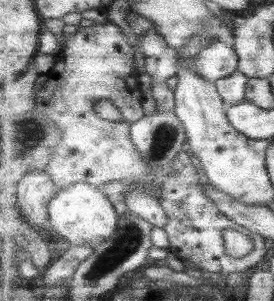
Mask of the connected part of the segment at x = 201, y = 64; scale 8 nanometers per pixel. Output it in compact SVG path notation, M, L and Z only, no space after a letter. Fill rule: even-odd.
M214 41L196 57L193 69L210 81L218 81L239 70L239 52L235 46L230 47L224 41Z

